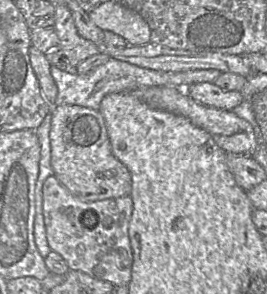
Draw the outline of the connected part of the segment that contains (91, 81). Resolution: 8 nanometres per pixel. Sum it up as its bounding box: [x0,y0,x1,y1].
[51,58,221,110]

